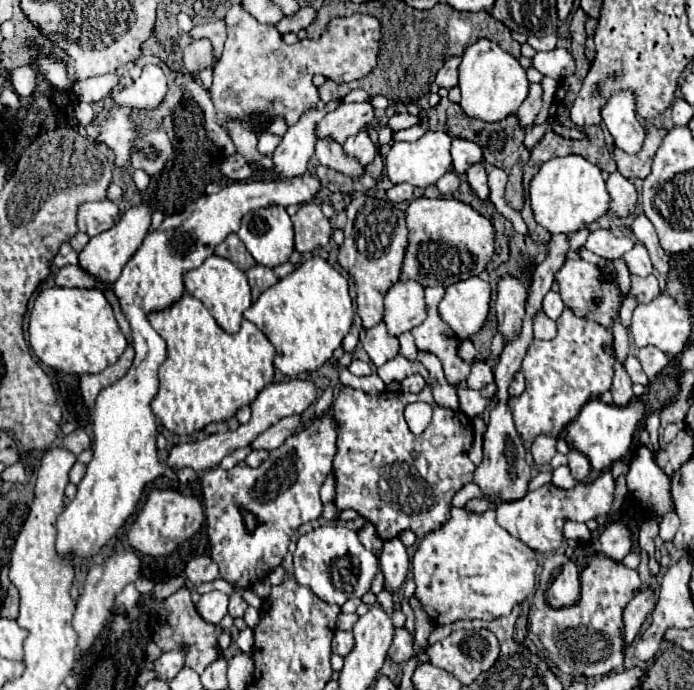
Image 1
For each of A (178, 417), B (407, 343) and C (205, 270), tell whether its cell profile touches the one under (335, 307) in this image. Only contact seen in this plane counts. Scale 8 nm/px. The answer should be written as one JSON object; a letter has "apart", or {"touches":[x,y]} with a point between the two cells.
{"A":{"touches":[267,339]},"B":"apart","C":{"touches":[246,310]}}

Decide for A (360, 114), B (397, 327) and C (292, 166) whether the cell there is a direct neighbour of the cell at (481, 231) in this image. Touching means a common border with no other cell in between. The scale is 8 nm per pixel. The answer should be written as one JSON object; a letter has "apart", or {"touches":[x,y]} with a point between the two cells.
{"A":"apart","B":{"touches":[415,280]},"C":"apart"}

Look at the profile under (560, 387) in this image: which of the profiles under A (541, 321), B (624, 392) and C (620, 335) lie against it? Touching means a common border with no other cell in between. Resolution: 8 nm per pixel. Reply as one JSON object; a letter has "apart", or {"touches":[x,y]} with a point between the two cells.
{"A":{"touches":[550,338]},"B":{"touches":[612,376]},"C":{"touches":[613,345]}}

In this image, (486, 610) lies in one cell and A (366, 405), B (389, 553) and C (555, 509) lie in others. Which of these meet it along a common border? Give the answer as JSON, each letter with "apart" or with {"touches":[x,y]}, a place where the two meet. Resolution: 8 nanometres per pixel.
{"A":{"touches":[439,525]},"B":{"touches":[410,566]},"C":{"touches":[513,535]}}

